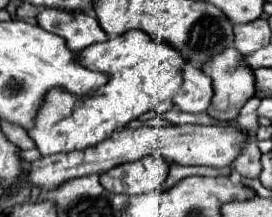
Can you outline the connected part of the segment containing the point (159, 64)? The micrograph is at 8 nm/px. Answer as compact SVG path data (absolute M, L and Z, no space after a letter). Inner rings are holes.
M131 30L117 38L109 38L107 42L93 44L77 52L75 62L93 72L109 74L109 80L93 94L77 96L63 88L53 88L45 94L45 100L33 120L33 128L27 130L41 156L91 148L97 142L103 142L111 132L125 128L147 110L171 100L177 86L181 86L181 64L185 64L181 54L169 46L153 42L141 30Z

